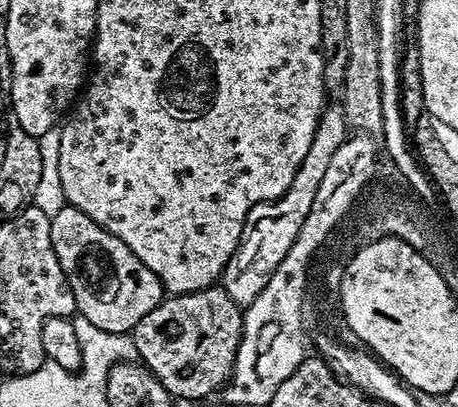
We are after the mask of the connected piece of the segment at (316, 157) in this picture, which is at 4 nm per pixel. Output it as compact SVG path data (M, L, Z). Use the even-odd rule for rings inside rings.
M327 106L318 119L316 131L312 137L312 145L304 156L300 169L296 169L296 177L292 177L292 185L278 199L270 203L256 205L246 214L244 229L240 241L236 245L236 253L228 261L228 265L222 270L220 285L236 301L240 308L248 308L256 297L268 285L268 279L272 273L276 273L276 265L284 261L288 249L292 249L292 241L296 241L296 233L300 233L300 225L304 225L304 217L312 209L312 201L316 201L316 189L320 189L320 180L324 178L324 172L332 161L336 149L344 145L348 137L348 124L346 114L341 106Z

